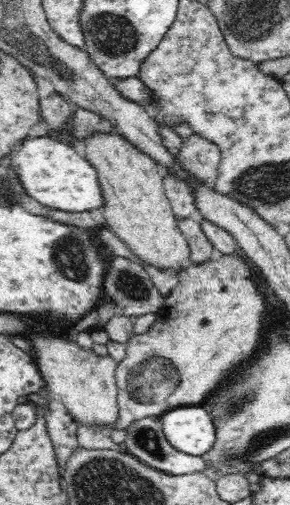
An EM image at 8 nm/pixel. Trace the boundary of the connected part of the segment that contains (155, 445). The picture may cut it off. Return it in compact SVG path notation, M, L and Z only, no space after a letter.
M158 416L136 419L124 430L126 452L154 469L170 475L184 475L204 471L206 467L200 456L182 453L172 447Z

